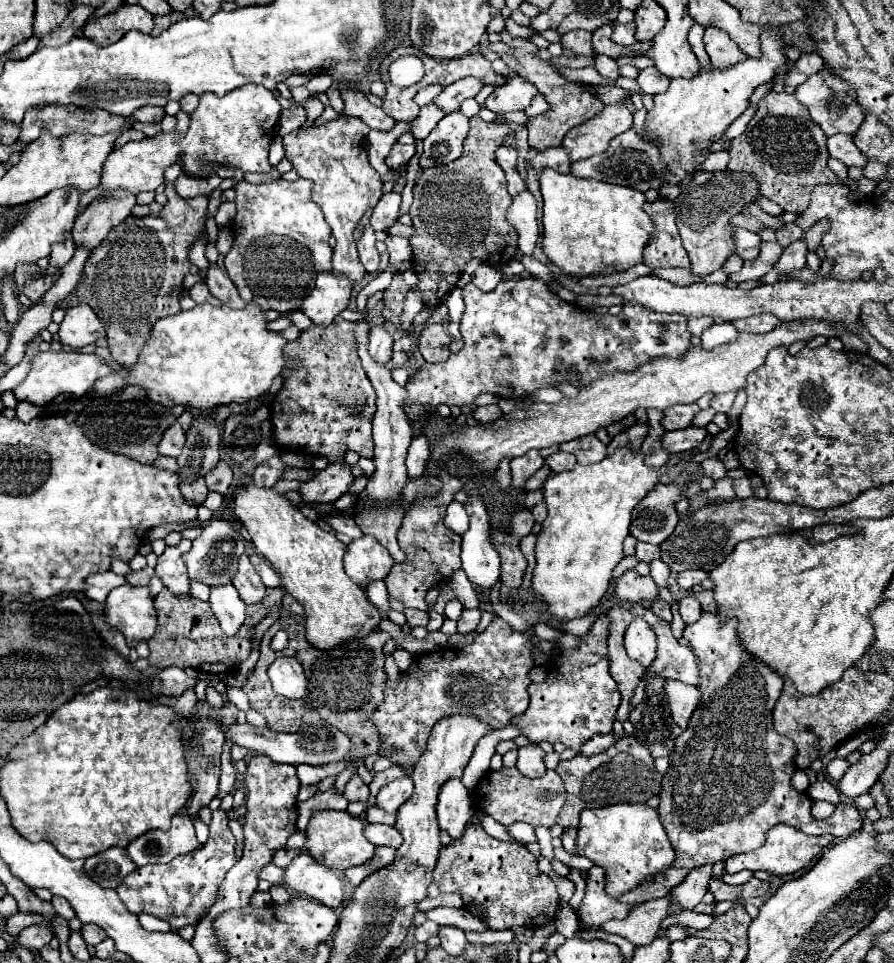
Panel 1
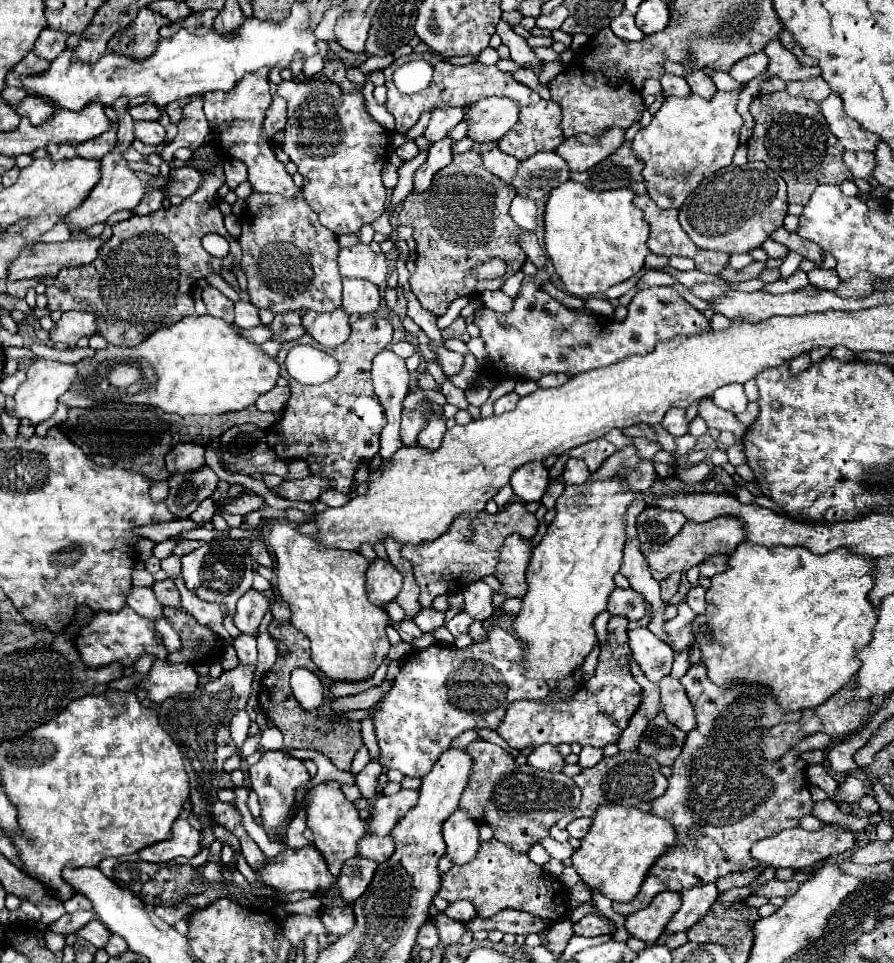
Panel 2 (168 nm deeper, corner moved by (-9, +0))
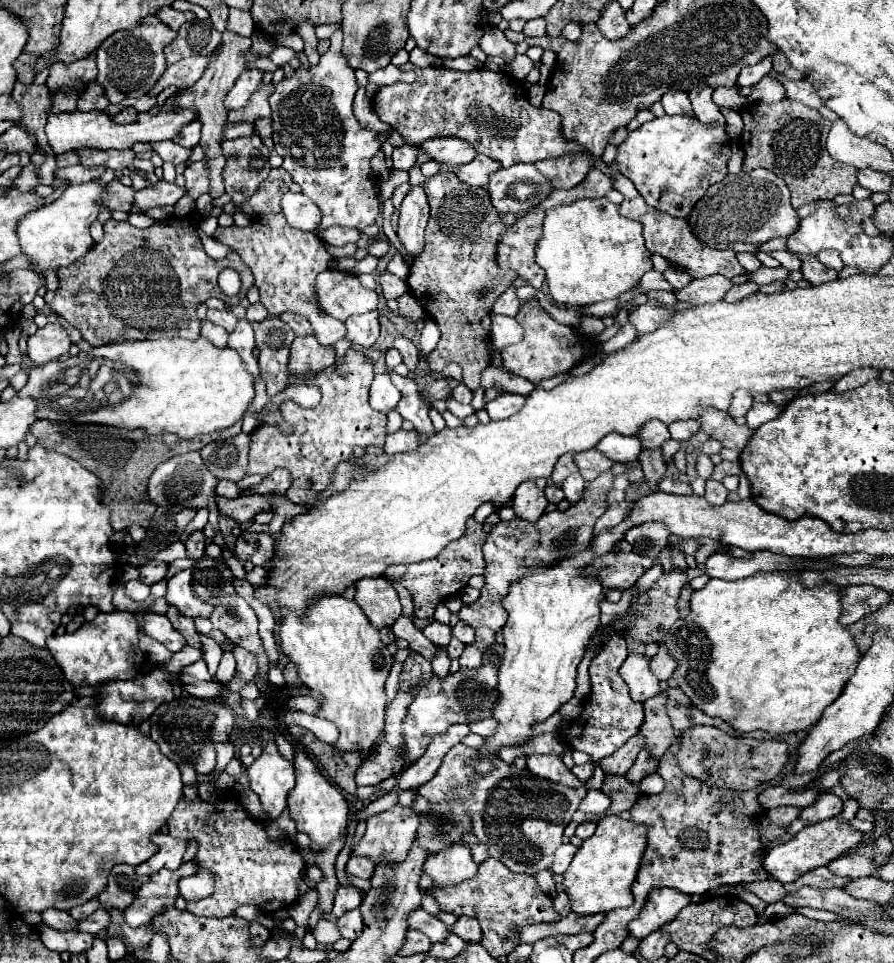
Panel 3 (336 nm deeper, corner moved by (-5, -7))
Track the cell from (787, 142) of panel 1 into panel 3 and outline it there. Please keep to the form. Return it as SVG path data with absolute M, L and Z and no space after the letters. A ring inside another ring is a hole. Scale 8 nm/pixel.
M786 97L772 105L752 103L744 107L742 119L744 129L740 143L744 147L744 171L764 167L782 177L792 191L792 207L798 209L808 201L834 199L840 193L852 193L852 189L858 185L858 169L832 159L826 151L830 121L816 109Z

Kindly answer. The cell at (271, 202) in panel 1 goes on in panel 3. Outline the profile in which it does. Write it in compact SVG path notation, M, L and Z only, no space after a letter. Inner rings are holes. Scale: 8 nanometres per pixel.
M276 213L264 215L258 221L254 219L248 227L218 227L214 231L214 241L234 247L244 263L252 269L256 287L260 289L260 303L268 309L270 315L282 315L286 311L304 315L312 323L318 343L324 347L334 347L336 341L346 335L344 323L330 315L324 315L316 305L314 279L318 273L328 269L328 263L332 261L316 233L290 227L284 215Z

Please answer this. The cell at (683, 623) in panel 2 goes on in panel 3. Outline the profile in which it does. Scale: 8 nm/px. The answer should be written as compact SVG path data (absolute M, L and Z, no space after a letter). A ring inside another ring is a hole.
M660 645L660 647L658 647L658 655L652 659L650 667L652 667L652 673L654 673L660 681L668 681L668 679L672 677L674 669L676 669L676 661L668 655L666 647Z

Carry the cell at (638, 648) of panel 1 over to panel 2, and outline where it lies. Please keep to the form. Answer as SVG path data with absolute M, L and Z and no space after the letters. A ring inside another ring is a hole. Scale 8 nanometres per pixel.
M648 628L628 630L628 638L632 656L640 664L650 682L658 684L664 676L670 674L674 652L666 642L656 638Z

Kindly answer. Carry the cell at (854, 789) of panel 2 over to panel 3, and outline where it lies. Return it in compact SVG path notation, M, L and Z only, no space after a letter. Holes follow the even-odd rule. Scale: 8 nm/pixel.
M824 791L816 797L816 801L810 807L804 807L800 811L800 819L806 825L814 825L818 821L832 819L832 817L840 815L840 811L842 811L842 799L830 791Z

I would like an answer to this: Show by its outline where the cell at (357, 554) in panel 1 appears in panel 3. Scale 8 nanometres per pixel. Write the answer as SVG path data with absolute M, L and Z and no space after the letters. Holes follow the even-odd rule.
M366 577L356 581L354 601L362 607L368 621L378 629L392 627L402 613L398 593L394 585L384 577Z

